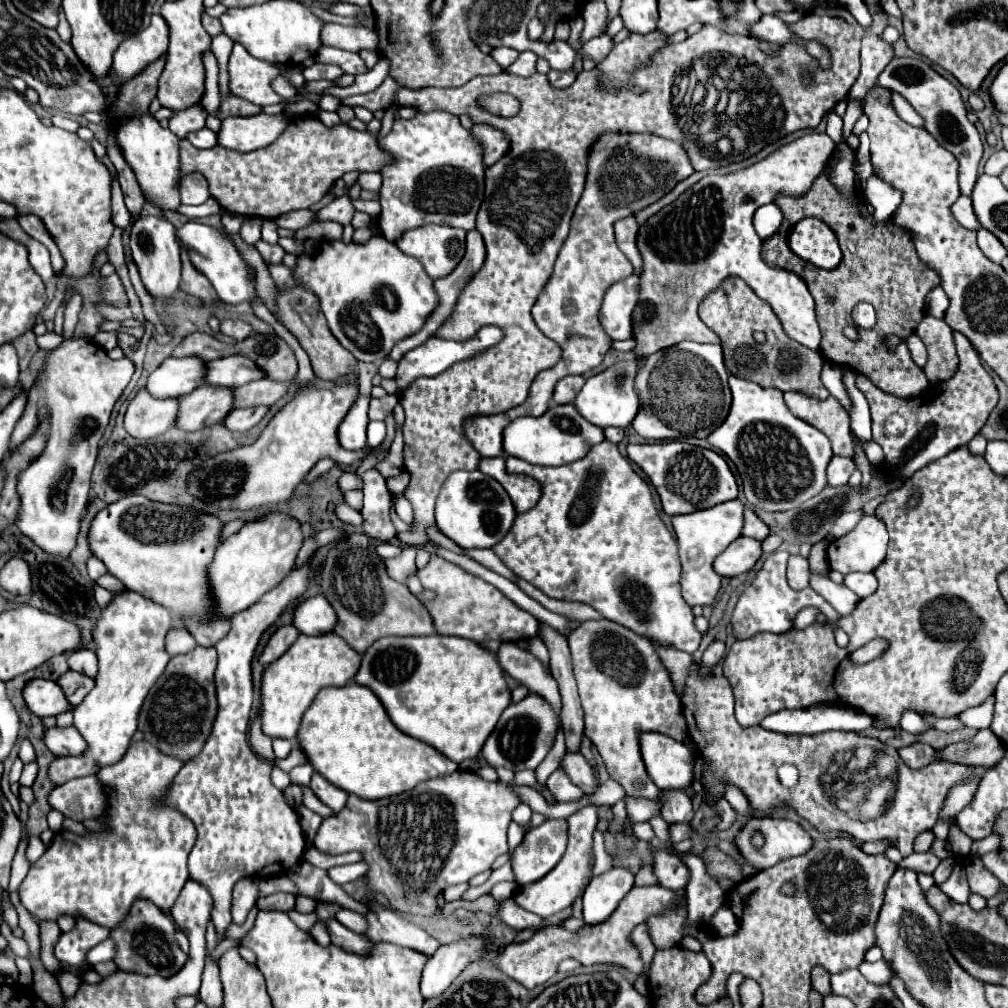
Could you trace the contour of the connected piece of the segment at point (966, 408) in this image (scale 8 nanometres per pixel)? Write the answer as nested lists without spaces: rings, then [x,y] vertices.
[[[954,332],[954,344],[960,360],[960,366],[954,376],[944,382],[938,382],[938,386],[930,386],[916,398],[892,396],[874,386],[866,376],[858,374],[856,386],[862,390],[870,404],[872,438],[884,450],[882,472],[878,474],[876,470],[872,470],[872,474],[880,480],[904,482],[932,460],[948,454],[958,446],[968,444],[980,430],[980,426],[984,426],[988,414],[994,410],[998,402],[998,390],[992,382],[992,376],[984,370],[976,350],[964,334]]]

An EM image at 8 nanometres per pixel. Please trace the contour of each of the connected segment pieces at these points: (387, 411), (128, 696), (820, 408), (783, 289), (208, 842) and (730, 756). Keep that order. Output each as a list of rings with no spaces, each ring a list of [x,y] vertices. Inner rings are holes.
[[[388,394],[384,398],[370,398],[370,410],[368,410],[370,420],[384,420],[386,416],[390,416],[396,402],[398,402],[398,398],[394,398],[392,394]]]
[[[130,590],[116,594],[102,612],[94,630],[98,656],[98,674],[94,678],[96,686],[74,708],[74,726],[88,746],[78,756],[56,756],[50,762],[48,778],[52,784],[64,784],[72,778],[96,774],[102,766],[114,764],[124,756],[138,728],[140,706],[170,660],[164,650],[170,622],[170,610]]]
[[[786,392],[784,402],[792,414],[828,436],[834,455],[852,457],[852,449],[845,449],[845,446],[852,444],[846,410],[834,396],[828,396],[826,400],[812,400],[800,392]]]
[[[806,134],[776,152],[772,152],[768,158],[756,162],[754,166],[748,166],[744,170],[732,172],[732,174],[708,174],[700,182],[696,182],[692,188],[688,188],[684,194],[680,194],[678,200],[664,206],[658,214],[648,218],[644,226],[640,226],[636,244],[642,256],[642,274],[640,274],[640,298],[636,304],[636,310],[632,312],[632,334],[634,334],[634,356],[648,356],[656,350],[670,348],[674,344],[680,344],[684,340],[694,340],[702,344],[720,344],[720,338],[700,320],[698,306],[700,302],[712,294],[712,290],[718,290],[718,286],[730,278],[738,276],[742,278],[758,298],[766,300],[774,314],[778,316],[784,332],[788,338],[800,342],[802,346],[808,346],[810,350],[818,350],[820,346],[820,330],[814,314],[814,300],[806,288],[806,284],[794,274],[780,268],[768,268],[762,262],[760,250],[762,240],[752,228],[752,212],[756,212],[760,206],[774,202],[778,194],[792,194],[792,196],[804,196],[814,178],[820,176],[824,170],[828,158],[832,156],[836,144],[830,140],[828,134]]]
[[[308,562],[300,568],[290,572],[274,590],[264,594],[256,606],[250,606],[248,610],[236,614],[232,618],[232,628],[226,638],[222,638],[216,644],[218,650],[218,666],[216,666],[216,698],[218,698],[218,712],[214,720],[214,728],[198,756],[192,760],[184,762],[180,772],[174,776],[174,782],[170,782],[166,794],[160,798],[160,804],[166,804],[174,810],[182,810],[186,818],[190,818],[198,830],[198,840],[188,856],[188,870],[190,870],[190,880],[200,882],[206,886],[206,890],[214,898],[211,919],[215,925],[215,930],[220,941],[225,939],[225,932],[232,922],[231,900],[232,888],[238,880],[248,878],[248,876],[262,876],[262,874],[282,874],[290,872],[302,858],[304,852],[304,834],[298,822],[298,814],[286,804],[284,794],[274,788],[270,782],[270,770],[272,764],[264,758],[260,758],[246,740],[248,732],[248,722],[250,722],[250,708],[252,708],[252,674],[250,674],[250,662],[254,656],[254,650],[258,646],[260,636],[264,630],[276,622],[276,618],[282,614],[282,610],[294,602],[298,596],[304,594],[308,580]]]
[[[694,664],[686,680],[682,712],[688,724],[688,734],[706,760],[702,784],[706,784],[714,796],[724,796],[720,778],[736,784],[754,806],[756,816],[786,803],[794,806],[796,812],[820,832],[846,832],[860,842],[892,838],[898,842],[896,848],[904,856],[910,856],[914,838],[920,832],[932,830],[932,824],[940,820],[948,792],[956,784],[966,782],[968,776],[982,778],[990,770],[990,766],[948,762],[940,758],[940,750],[936,750],[934,760],[928,766],[912,770],[900,760],[895,748],[868,736],[852,734],[851,731],[799,736],[770,732],[762,726],[742,728],[734,718],[734,696],[728,680],[724,676],[698,678],[696,670],[698,666]],[[890,755],[898,762],[898,784],[890,786],[890,790],[886,786],[884,790],[882,782],[888,780],[892,784],[896,778],[896,768],[892,768],[890,776],[886,778],[878,766],[882,764],[882,758],[892,758]]]

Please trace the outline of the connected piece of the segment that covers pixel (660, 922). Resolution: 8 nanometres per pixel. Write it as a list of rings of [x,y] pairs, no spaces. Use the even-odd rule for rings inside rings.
[[[680,906],[678,910],[668,912],[668,916],[652,916],[648,918],[648,928],[652,942],[656,948],[666,948],[672,944],[678,944],[684,938],[684,922],[686,920],[686,908]]]

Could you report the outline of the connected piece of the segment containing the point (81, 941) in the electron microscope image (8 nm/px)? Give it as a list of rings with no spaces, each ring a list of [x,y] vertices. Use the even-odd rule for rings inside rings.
[[[74,918],[74,920],[76,920],[76,926],[70,932],[60,936],[54,948],[54,954],[60,962],[66,962],[74,968],[82,968],[86,962],[86,952],[92,946],[106,940],[110,930],[106,926],[98,926],[84,918]]]

